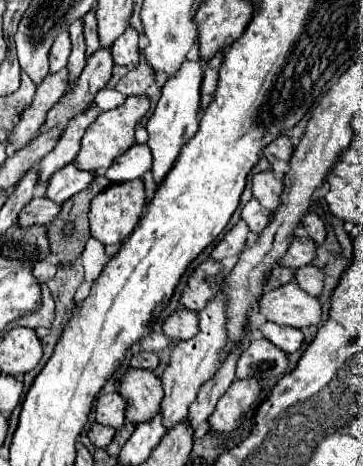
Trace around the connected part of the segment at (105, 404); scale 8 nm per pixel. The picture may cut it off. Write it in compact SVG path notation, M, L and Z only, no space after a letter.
M118 392L104 394L96 402L96 422L118 430L124 424L124 408L126 402Z

